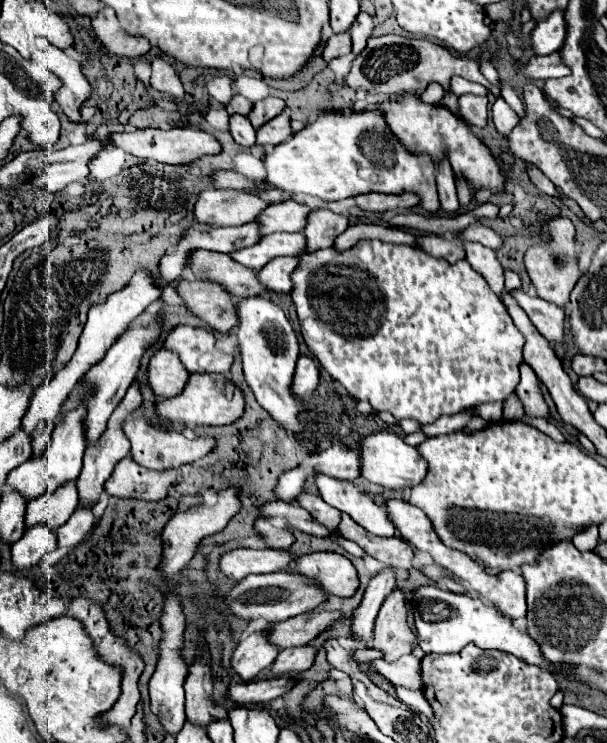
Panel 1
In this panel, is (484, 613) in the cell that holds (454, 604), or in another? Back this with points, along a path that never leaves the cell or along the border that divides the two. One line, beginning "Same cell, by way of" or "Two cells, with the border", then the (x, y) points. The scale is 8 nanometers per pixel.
Same cell, by way of (456, 602), (471, 615)

